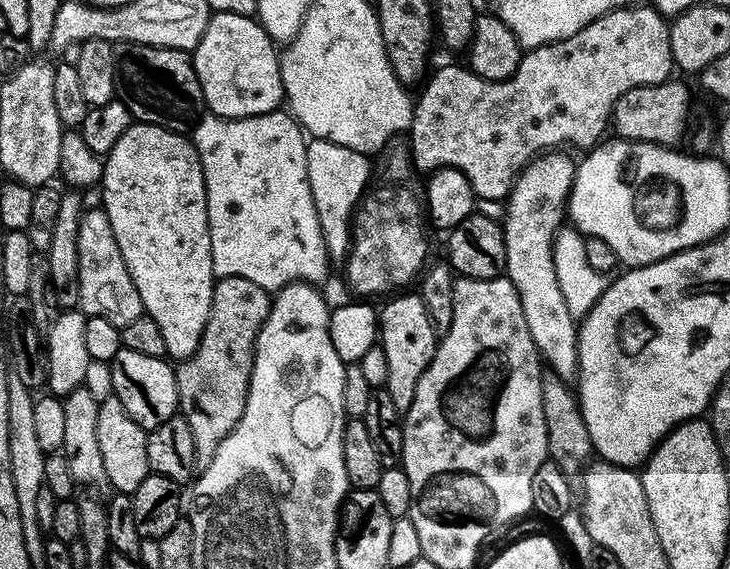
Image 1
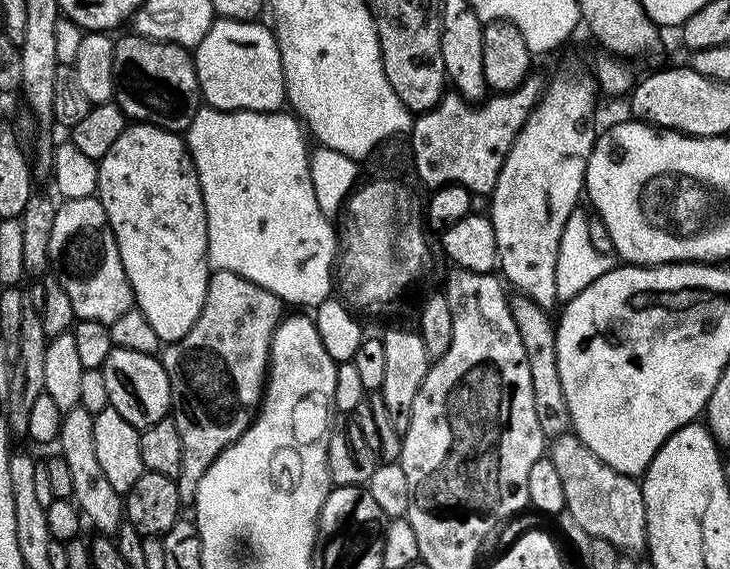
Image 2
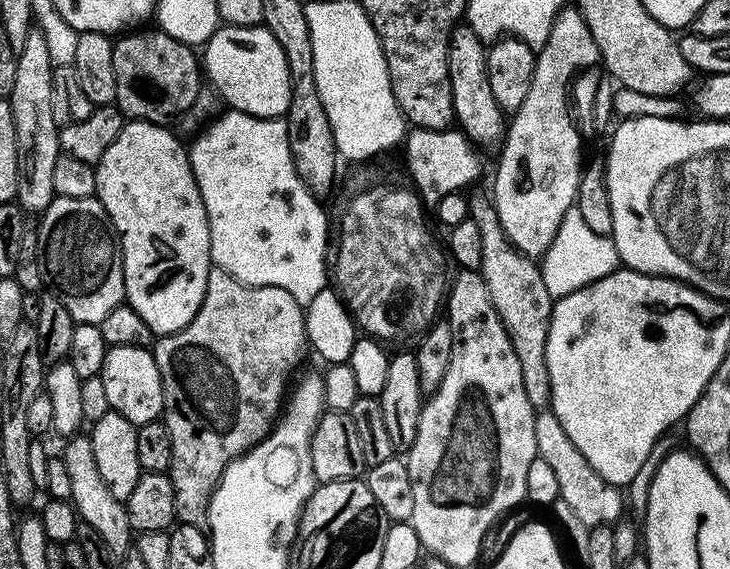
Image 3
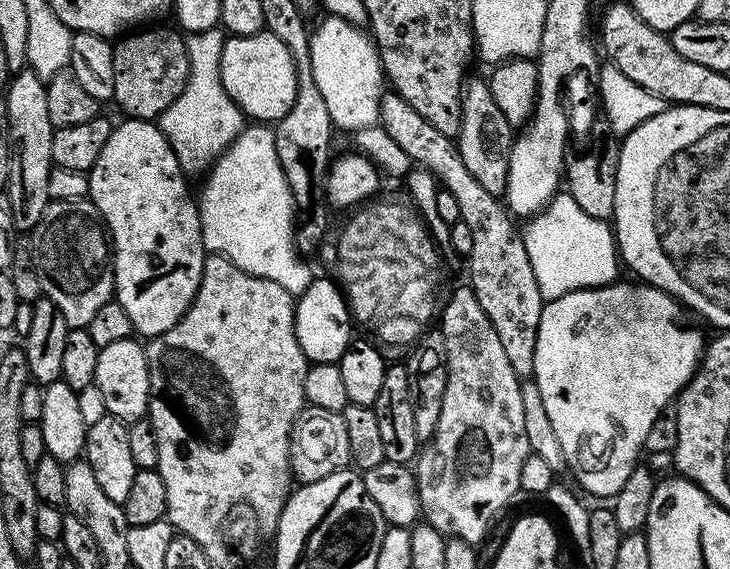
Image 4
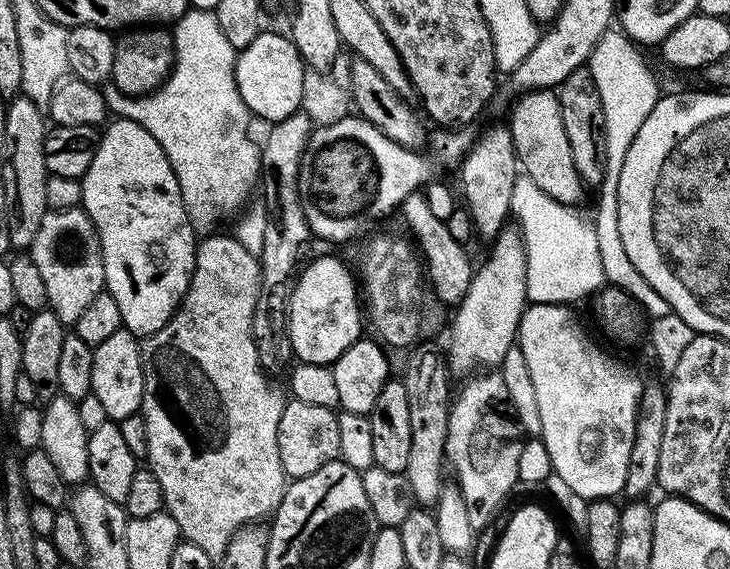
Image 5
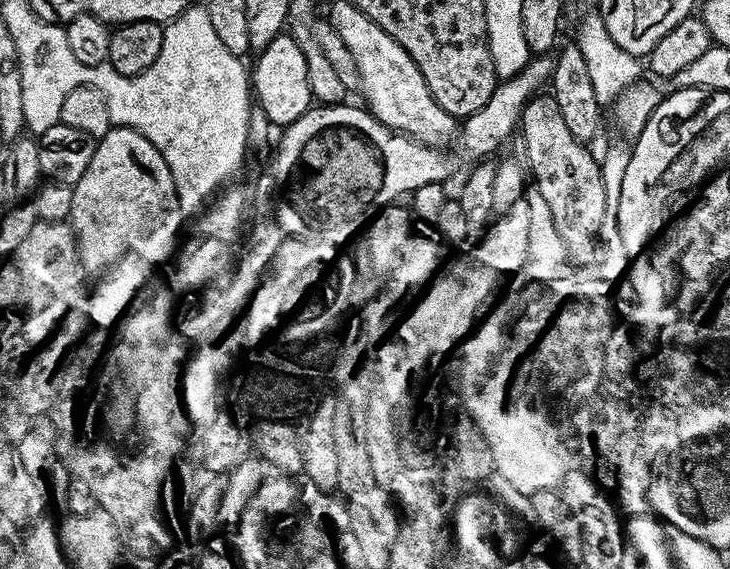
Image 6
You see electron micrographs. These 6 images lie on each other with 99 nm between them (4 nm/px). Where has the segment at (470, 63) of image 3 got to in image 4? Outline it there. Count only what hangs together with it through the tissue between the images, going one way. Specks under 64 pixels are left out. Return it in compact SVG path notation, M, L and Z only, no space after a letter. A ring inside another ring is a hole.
M487 79L467 81L462 114L460 135L455 137L462 162L466 162L470 174L474 174L474 178L486 186L486 190L495 194L503 193L508 181L508 159L514 143L514 125L508 121L506 114L502 114L498 102L494 102Z

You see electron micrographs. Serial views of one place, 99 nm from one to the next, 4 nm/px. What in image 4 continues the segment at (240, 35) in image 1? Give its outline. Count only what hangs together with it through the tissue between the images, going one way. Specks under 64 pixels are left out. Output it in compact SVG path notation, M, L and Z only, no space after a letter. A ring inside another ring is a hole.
M267 30L253 36L229 35L224 41L220 77L226 94L240 107L245 117L256 122L278 122L294 106L296 71L290 50Z

